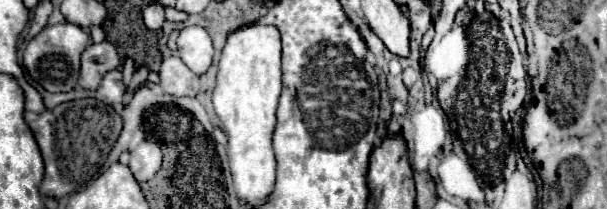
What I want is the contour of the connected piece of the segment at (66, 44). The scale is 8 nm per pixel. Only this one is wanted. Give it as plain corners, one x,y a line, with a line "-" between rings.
59,23
59,25
47,25
39,35
35,35
23,53
23,65
31,79
39,83
43,89
53,93
65,93
77,87
79,79
79,59
81,53
89,45
89,35
73,23

